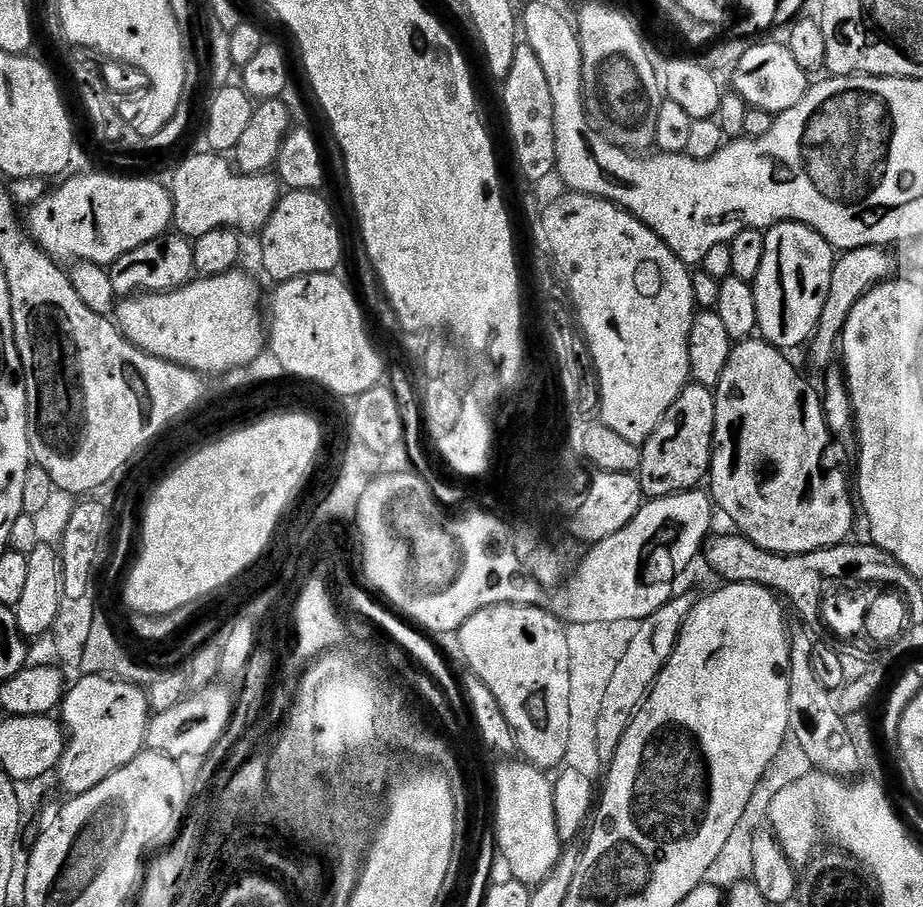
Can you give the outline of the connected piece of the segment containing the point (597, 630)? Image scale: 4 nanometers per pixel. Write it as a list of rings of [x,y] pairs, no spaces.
[[[626,619],[619,622],[574,623],[566,626],[566,642],[569,643],[570,653],[570,746],[568,749],[571,755],[579,754],[581,762],[584,763],[580,766],[581,771],[586,773],[593,771],[592,766],[601,765],[597,757],[598,718],[602,712],[607,689],[610,687],[611,677],[622,662],[631,641],[638,634],[640,625],[639,620]]]

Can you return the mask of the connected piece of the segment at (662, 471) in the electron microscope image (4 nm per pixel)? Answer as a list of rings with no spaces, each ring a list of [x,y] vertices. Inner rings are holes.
[[[692,382],[682,390],[674,406],[666,410],[658,430],[642,445],[640,453],[638,479],[645,497],[673,496],[676,492],[693,491],[705,483],[714,446],[715,398],[713,389]]]

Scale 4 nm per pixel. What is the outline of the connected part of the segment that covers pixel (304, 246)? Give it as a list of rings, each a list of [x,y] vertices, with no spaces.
[[[291,190],[283,193],[268,223],[260,232],[262,266],[273,283],[318,273],[335,273],[342,260],[342,236],[331,204],[313,190]]]

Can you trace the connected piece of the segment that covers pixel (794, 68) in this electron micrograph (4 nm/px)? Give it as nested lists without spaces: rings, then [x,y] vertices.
[[[787,43],[756,44],[741,54],[740,61],[732,72],[732,84],[736,87],[735,95],[749,109],[779,114],[802,102],[810,87],[810,76],[802,70],[802,66],[798,66],[798,61],[788,49]]]

